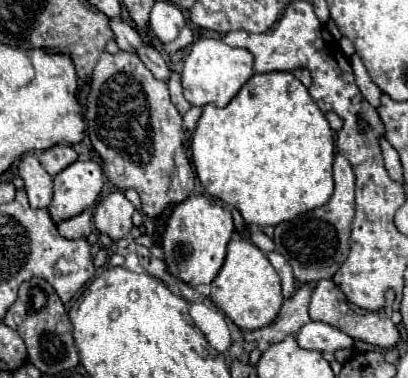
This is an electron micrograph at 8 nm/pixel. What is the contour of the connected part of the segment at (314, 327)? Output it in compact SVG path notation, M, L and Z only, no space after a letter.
M309 322L297 332L297 342L301 348L317 352L335 352L343 348L353 348L353 338L339 328L323 322Z

